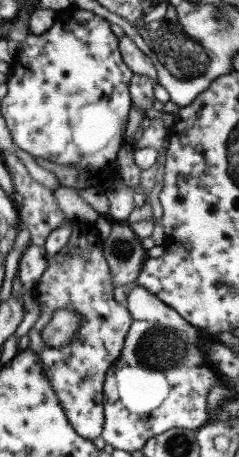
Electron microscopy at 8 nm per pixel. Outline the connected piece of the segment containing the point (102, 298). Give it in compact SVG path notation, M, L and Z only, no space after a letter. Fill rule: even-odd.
M75 222L74 227L70 240L61 248L59 253L49 258L50 268L43 272L37 285L32 289L32 297L40 307L40 318L29 331L31 341L28 347L43 362L47 377L73 429L81 437L93 441L102 434L104 428L103 400L106 373L121 355L133 318L125 303L120 304L114 299L115 287L112 275L101 246L93 240L90 226L85 222ZM60 309L74 309L82 317L82 322L76 336L73 336L65 345L52 348L45 343L42 331L51 321L53 314Z

